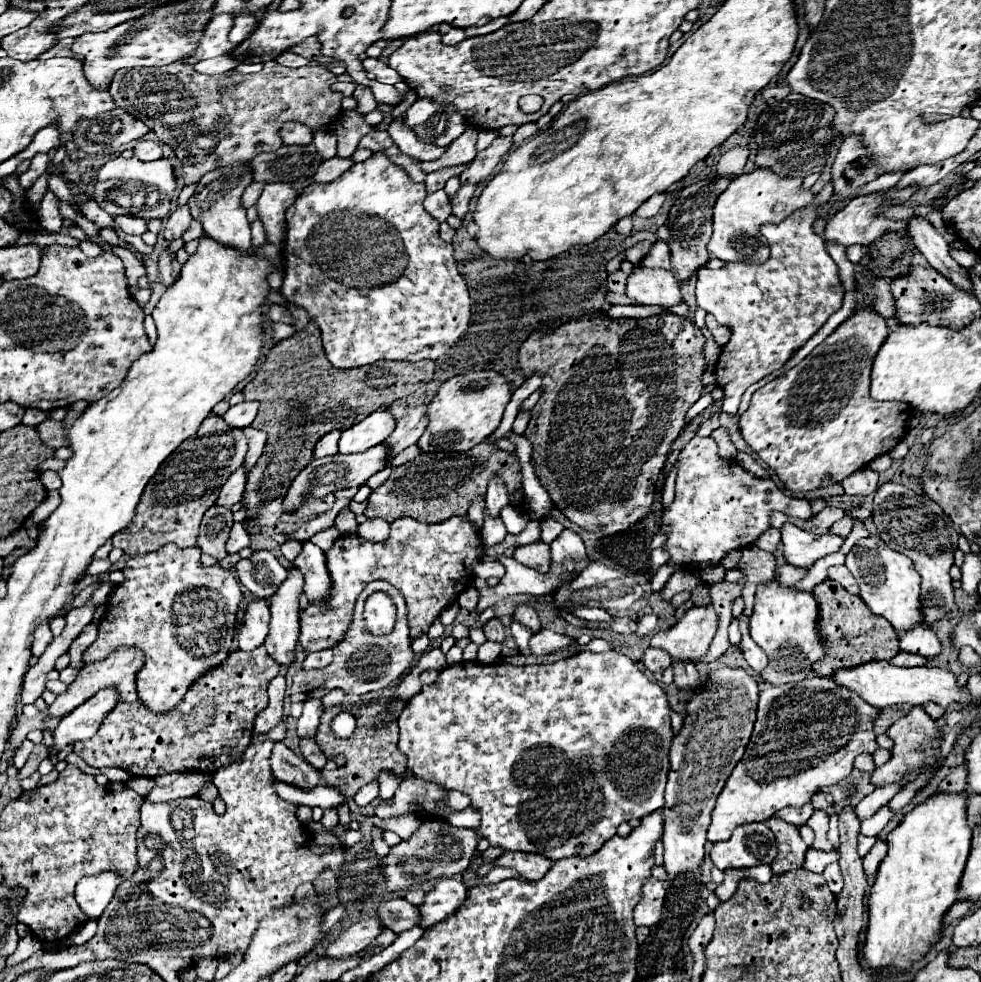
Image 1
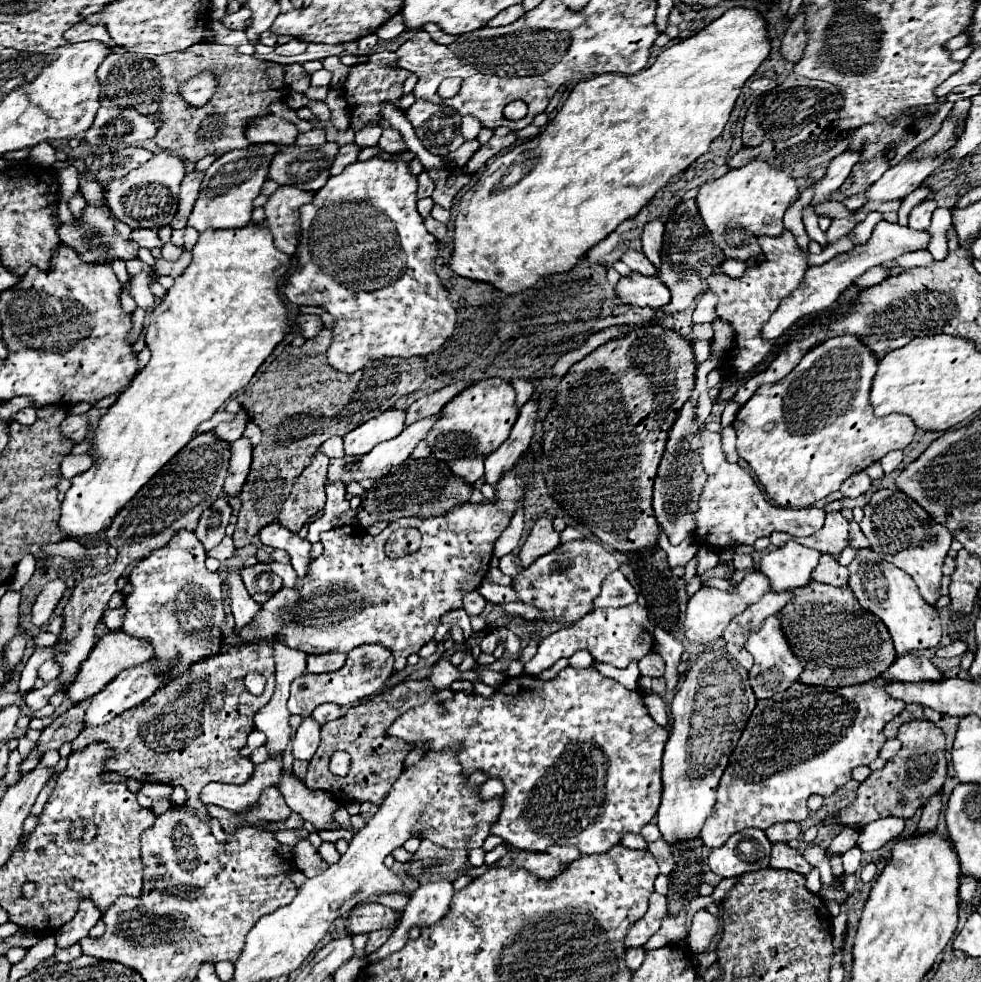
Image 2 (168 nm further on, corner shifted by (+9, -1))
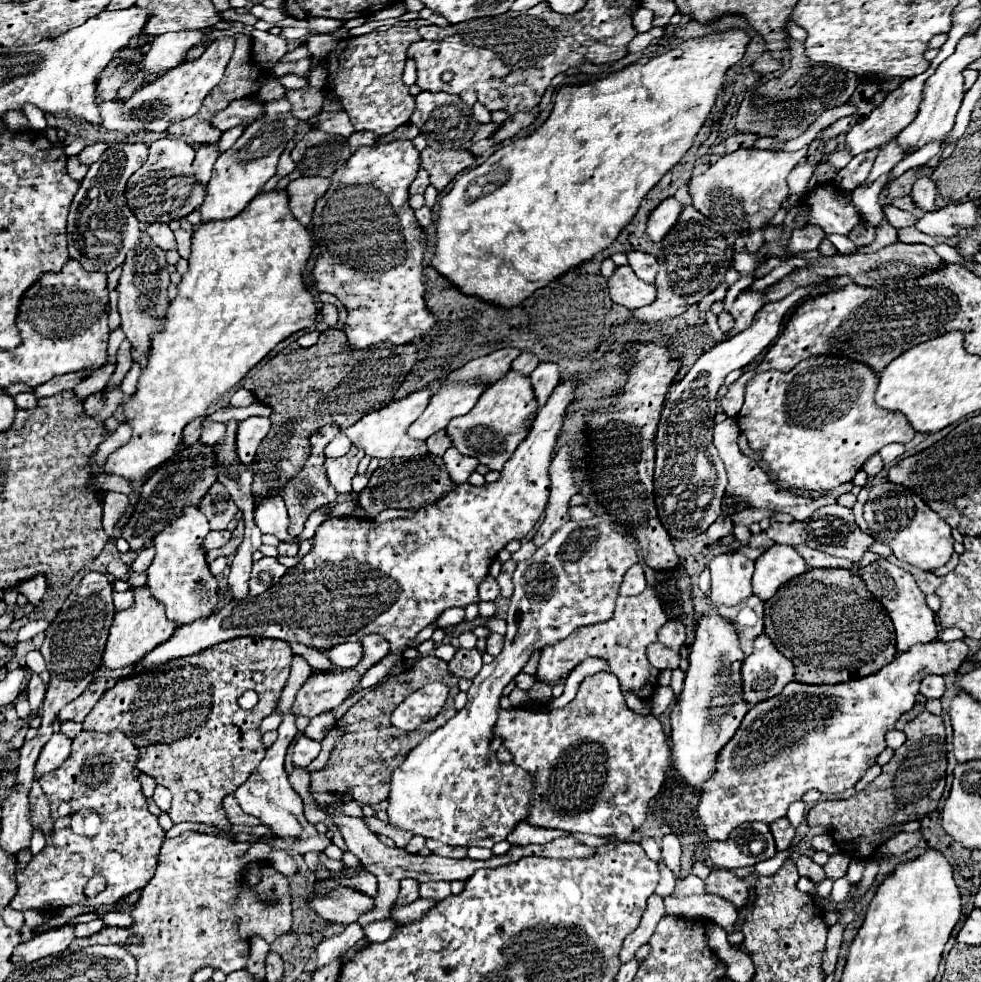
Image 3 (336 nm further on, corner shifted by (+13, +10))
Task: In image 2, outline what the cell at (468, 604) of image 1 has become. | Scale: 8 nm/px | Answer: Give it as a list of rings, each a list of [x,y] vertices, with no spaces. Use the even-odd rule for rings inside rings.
[[[470,591],[468,595],[464,595],[464,611],[474,617],[474,615],[480,615],[486,607],[486,599],[478,593],[478,591]]]

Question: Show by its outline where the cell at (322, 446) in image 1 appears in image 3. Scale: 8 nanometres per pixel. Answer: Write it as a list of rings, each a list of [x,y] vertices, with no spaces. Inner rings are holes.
[[[338,432],[336,436],[334,436],[334,440],[326,446],[326,456],[330,458],[330,456],[344,456],[348,450],[350,450],[350,440],[346,438],[346,434],[344,432]]]

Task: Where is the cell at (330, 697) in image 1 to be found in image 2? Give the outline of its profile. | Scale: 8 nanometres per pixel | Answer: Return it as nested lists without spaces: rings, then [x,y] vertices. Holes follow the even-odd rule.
[[[324,703],[324,705],[316,707],[314,713],[312,713],[312,719],[314,719],[318,725],[330,723],[330,721],[334,721],[334,719],[338,719],[338,717],[342,717],[342,709],[340,709],[338,705],[334,705],[334,703]]]

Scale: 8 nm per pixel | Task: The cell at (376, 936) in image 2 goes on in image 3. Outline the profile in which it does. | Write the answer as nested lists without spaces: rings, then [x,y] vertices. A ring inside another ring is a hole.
[[[404,878],[404,880],[400,882],[400,894],[398,894],[398,900],[394,902],[392,910],[398,908],[398,904],[400,904],[400,906],[406,906],[406,904],[410,904],[410,902],[414,902],[414,900],[418,900],[418,882],[412,880],[412,878]]]

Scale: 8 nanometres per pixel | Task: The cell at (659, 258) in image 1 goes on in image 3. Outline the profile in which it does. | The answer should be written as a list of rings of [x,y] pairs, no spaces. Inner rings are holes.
[[[666,198],[664,202],[660,202],[648,216],[646,222],[646,234],[652,242],[660,242],[668,230],[674,226],[674,222],[678,220],[678,214],[682,210],[682,204],[674,198]]]

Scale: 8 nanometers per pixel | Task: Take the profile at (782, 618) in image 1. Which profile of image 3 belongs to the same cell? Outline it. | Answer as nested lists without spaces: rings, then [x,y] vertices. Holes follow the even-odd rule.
[[[762,632],[754,640],[754,652],[742,664],[744,700],[752,706],[782,692],[794,680],[794,664],[774,648],[772,640]]]

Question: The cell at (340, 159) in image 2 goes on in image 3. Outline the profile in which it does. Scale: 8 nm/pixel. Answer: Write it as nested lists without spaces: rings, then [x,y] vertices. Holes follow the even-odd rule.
[[[354,132],[350,138],[348,138],[348,146],[350,146],[350,152],[356,152],[360,146],[370,146],[376,142],[378,136],[374,136],[372,132]]]

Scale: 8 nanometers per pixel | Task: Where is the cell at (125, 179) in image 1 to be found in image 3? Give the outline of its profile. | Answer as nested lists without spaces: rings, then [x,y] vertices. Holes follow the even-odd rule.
[[[160,138],[152,142],[148,160],[128,178],[126,184],[126,202],[142,224],[180,220],[202,204],[204,188],[194,180],[192,160],[194,148],[184,140]]]

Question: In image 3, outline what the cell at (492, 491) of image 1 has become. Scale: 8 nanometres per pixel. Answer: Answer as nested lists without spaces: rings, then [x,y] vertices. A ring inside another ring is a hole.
[[[542,362],[538,364],[538,368],[530,374],[530,380],[532,380],[532,390],[534,390],[534,396],[538,400],[538,410],[548,402],[552,390],[558,386],[560,382],[560,372],[558,372],[558,366],[552,364],[552,362]]]

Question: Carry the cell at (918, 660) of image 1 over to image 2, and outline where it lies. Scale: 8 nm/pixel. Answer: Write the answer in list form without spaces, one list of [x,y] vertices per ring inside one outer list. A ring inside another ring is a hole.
[[[908,653],[898,657],[886,671],[886,677],[904,681],[904,683],[936,683],[942,679],[942,673],[932,665],[930,659]]]

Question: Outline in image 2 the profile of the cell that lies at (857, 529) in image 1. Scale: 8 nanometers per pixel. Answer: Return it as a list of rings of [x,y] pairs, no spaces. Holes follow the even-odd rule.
[[[850,521],[850,547],[858,547],[858,549],[862,549],[862,547],[868,547],[868,539],[864,537],[864,533],[860,531],[860,527],[858,527],[858,523],[856,521]]]

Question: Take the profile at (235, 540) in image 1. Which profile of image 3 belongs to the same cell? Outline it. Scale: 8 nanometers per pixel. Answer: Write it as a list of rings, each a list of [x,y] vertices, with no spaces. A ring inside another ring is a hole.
[[[220,530],[220,532],[210,532],[204,538],[204,550],[212,550],[212,548],[220,548],[230,540],[230,530]]]

